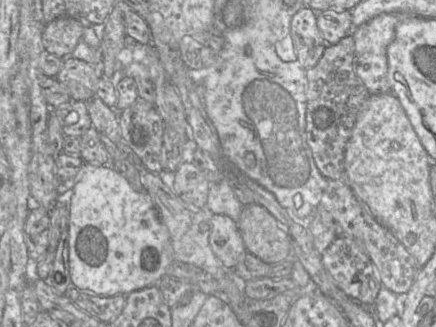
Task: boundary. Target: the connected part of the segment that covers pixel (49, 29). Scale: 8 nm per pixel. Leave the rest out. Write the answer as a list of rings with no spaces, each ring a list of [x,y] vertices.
[[[60,17],[44,24],[42,42],[46,52],[65,60],[82,39],[82,34],[79,20]]]

